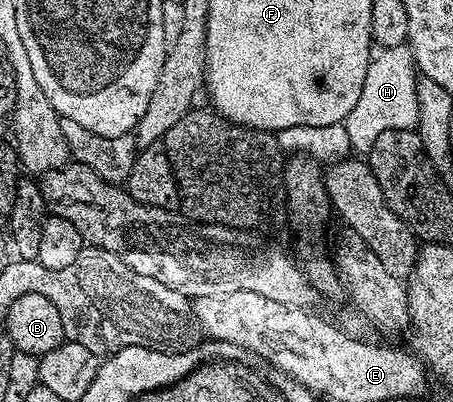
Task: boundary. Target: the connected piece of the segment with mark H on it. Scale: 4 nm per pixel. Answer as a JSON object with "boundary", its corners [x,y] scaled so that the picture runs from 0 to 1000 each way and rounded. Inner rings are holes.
{"boundary":[[[857,114],[819,142],[812,189],[804,189],[804,219],[795,219],[795,249],[759,306],[775,376],[815,378],[830,358],[830,338],[850,323],[914,323],[921,316],[923,192],[914,137],[896,114]]]}

